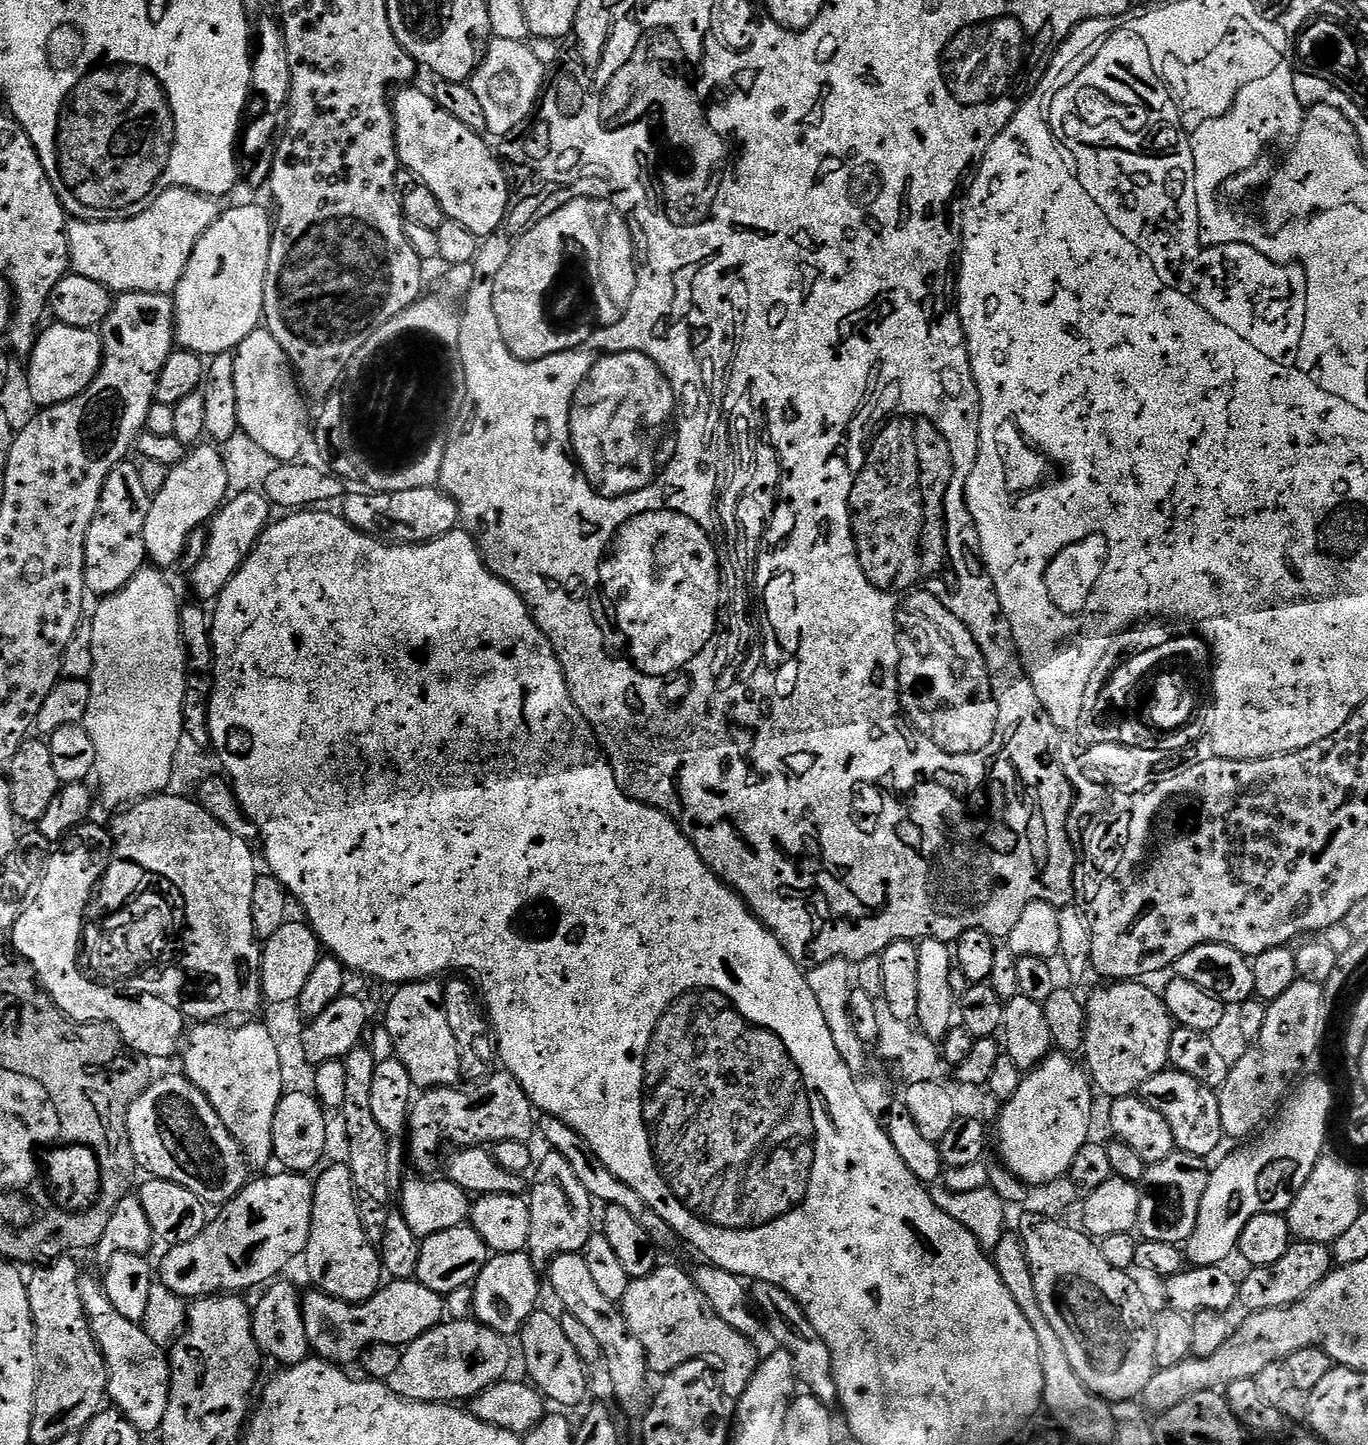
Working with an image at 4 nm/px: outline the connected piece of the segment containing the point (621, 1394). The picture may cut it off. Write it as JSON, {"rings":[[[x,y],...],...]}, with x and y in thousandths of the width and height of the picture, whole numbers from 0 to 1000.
{"rings":[[[414,866],[405,870],[403,874],[400,875],[399,880],[401,880],[401,887],[407,900],[413,904],[413,909],[422,912],[423,915],[429,918],[429,921],[436,928],[439,941],[440,945],[442,944],[450,966],[456,972],[463,971],[471,962],[472,951],[474,952],[473,941],[471,935],[469,934],[469,930],[463,926],[462,922],[458,918],[455,907],[452,905],[452,903],[450,900],[443,898],[443,896],[440,895],[440,893],[438,893],[437,890],[435,889],[434,884],[432,884],[431,879],[429,878],[428,871],[425,867]]]}

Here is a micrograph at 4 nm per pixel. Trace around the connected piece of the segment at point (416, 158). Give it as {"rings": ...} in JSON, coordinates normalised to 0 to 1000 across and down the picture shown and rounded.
{"rings":[[[295,60],[292,62],[292,64],[289,64],[288,69],[287,69],[287,81],[289,85],[289,106],[292,108],[292,113],[298,118],[303,120],[306,123],[308,123],[308,126],[311,126],[311,129],[314,129],[314,131],[317,131],[317,137],[320,137],[320,140],[323,140],[323,145],[325,146],[327,152],[331,152],[332,154],[338,154],[338,156],[341,156],[341,159],[344,159],[346,163],[350,164],[352,166],[356,165],[360,163],[360,161],[363,161],[365,158],[366,153],[371,149],[373,143],[373,128],[370,121],[370,117],[364,110],[363,106],[361,102],[359,102],[356,100],[355,95],[352,92],[344,90],[342,87],[339,87],[338,84],[335,84],[335,82],[327,80],[327,77],[319,70],[318,66],[314,65],[313,66],[310,64],[306,64],[304,60]]]}

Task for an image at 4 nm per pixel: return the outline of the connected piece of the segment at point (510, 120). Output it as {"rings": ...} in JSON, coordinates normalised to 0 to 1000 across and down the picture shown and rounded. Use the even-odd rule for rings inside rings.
{"rings":[[[360,26],[355,34],[351,44],[344,54],[345,62],[355,77],[356,92],[370,96],[375,93],[393,74],[399,60],[399,46],[391,39],[388,31],[384,28]]]}

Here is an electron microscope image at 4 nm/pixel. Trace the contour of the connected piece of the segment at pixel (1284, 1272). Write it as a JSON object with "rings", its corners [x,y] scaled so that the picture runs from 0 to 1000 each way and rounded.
{"rings":[[[950,858],[942,864],[937,871],[934,871],[931,875],[920,875],[914,878],[912,884],[909,884],[906,889],[907,900],[910,900],[913,906],[928,905],[928,904],[937,904],[958,896],[963,887],[966,887],[974,880],[973,863],[970,861],[964,861],[961,858]]]}

